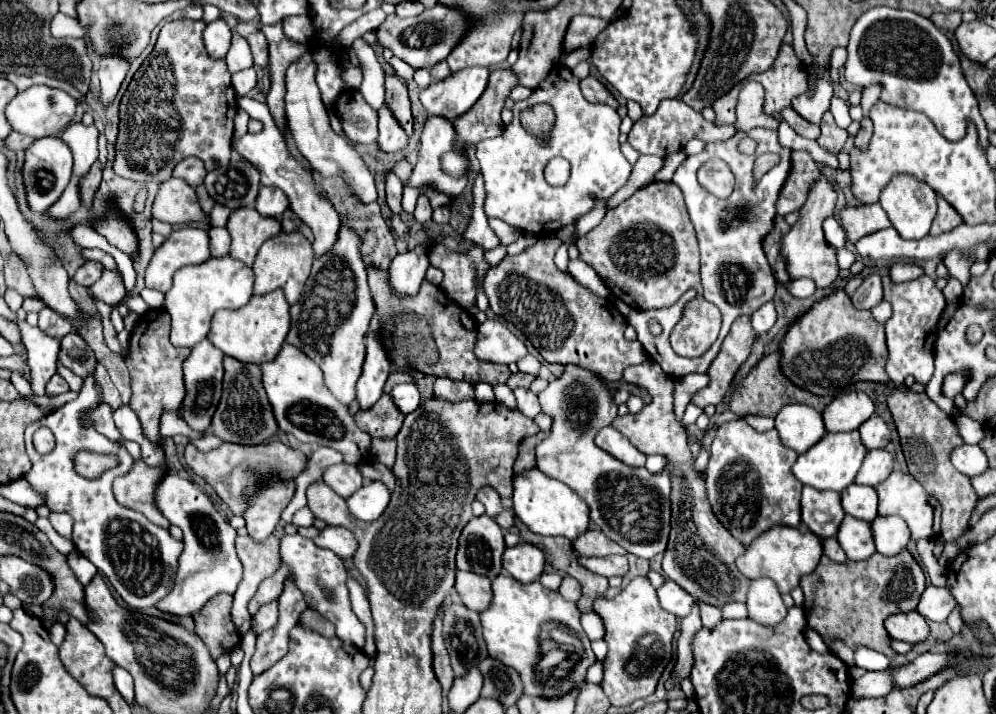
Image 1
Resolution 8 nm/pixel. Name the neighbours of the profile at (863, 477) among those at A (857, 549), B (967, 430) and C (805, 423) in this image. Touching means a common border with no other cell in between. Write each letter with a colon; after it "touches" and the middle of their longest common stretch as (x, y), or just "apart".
A: apart
B: apart
C: apart

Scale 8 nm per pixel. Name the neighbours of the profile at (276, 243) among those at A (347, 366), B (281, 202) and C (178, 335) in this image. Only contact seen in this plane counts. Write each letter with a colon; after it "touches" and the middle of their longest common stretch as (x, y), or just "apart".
A: touches (305, 281)
B: apart
C: touches (254, 281)

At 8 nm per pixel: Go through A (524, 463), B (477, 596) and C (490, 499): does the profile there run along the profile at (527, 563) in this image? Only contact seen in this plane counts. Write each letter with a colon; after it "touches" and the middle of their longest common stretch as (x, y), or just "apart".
A: apart
B: apart
C: apart

